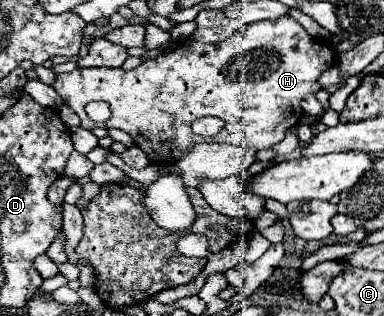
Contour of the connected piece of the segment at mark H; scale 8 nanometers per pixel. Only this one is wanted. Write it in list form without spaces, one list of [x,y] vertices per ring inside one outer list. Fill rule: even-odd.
[[[281,16],[277,20],[261,20],[245,26],[243,30],[233,32],[227,40],[215,44],[203,44],[195,38],[181,40],[169,52],[159,54],[157,58],[145,60],[141,66],[125,72],[123,68],[75,68],[69,74],[59,74],[53,82],[55,92],[63,98],[67,106],[71,106],[79,118],[83,128],[107,126],[125,130],[135,144],[147,152],[153,164],[175,162],[181,152],[189,150],[191,144],[199,142],[217,142],[217,144],[235,144],[247,146],[253,150],[271,148],[273,144],[285,138],[285,132],[303,116],[301,102],[309,94],[317,94],[321,90],[319,76],[335,64],[335,50],[329,44],[323,44],[309,36],[305,28],[293,16]],[[93,100],[105,100],[111,104],[111,120],[109,122],[93,122],[85,114],[85,104]],[[203,116],[217,116],[225,122],[219,134],[215,136],[197,136],[191,132],[191,122]]]

